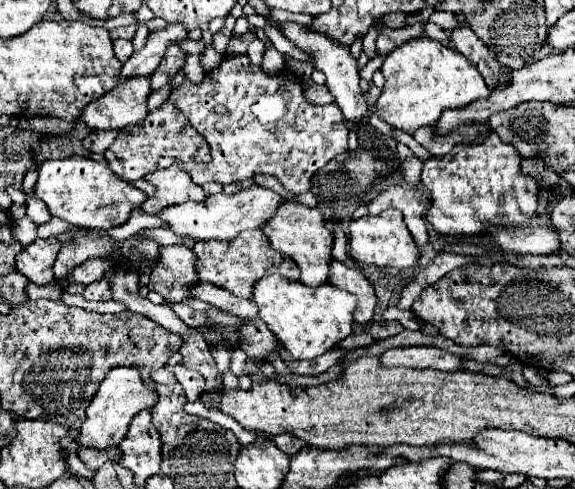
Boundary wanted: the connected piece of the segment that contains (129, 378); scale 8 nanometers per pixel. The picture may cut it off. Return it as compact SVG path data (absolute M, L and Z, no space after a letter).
M129 366L113 368L99 384L97 394L87 408L87 420L81 426L77 442L81 446L91 446L91 448L109 448L119 444L127 434L131 418L141 410L151 410L157 404L157 398L159 398L157 392L145 386L137 368Z

